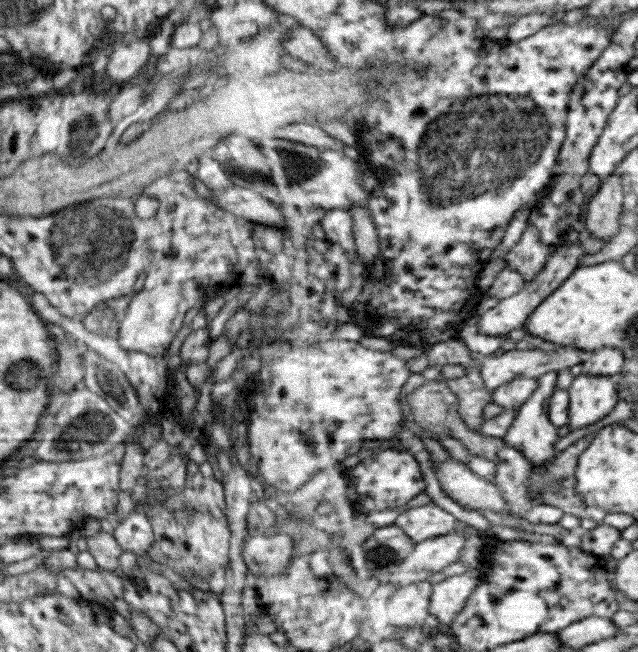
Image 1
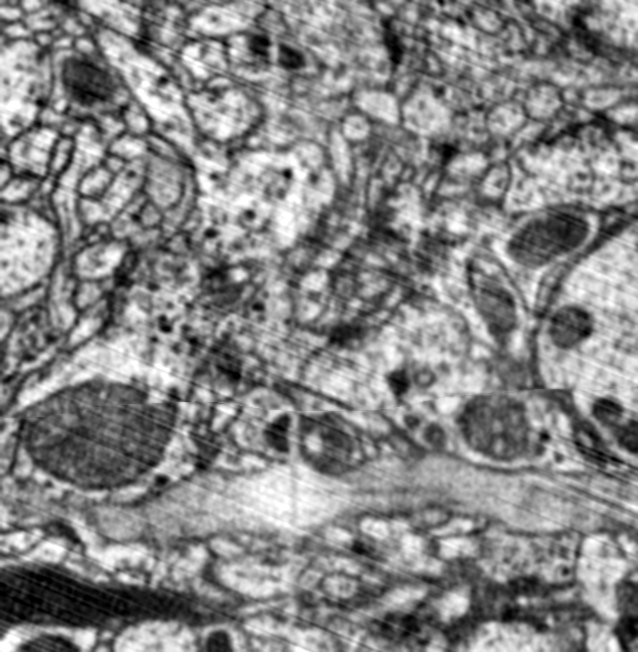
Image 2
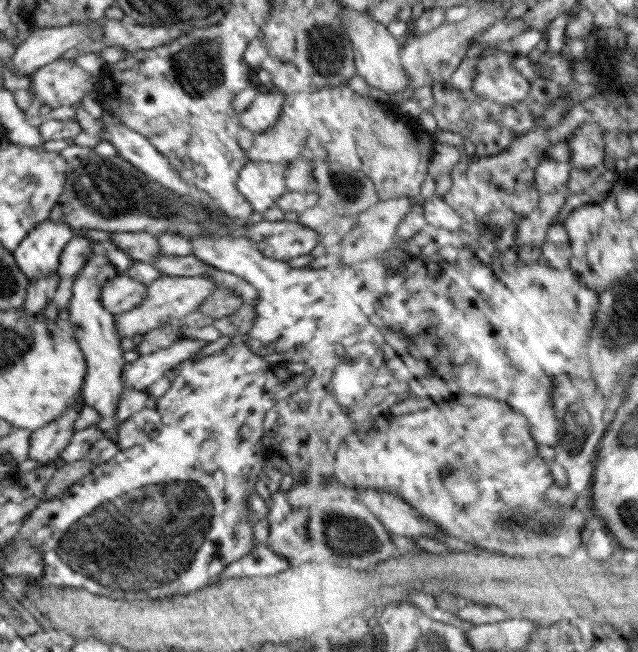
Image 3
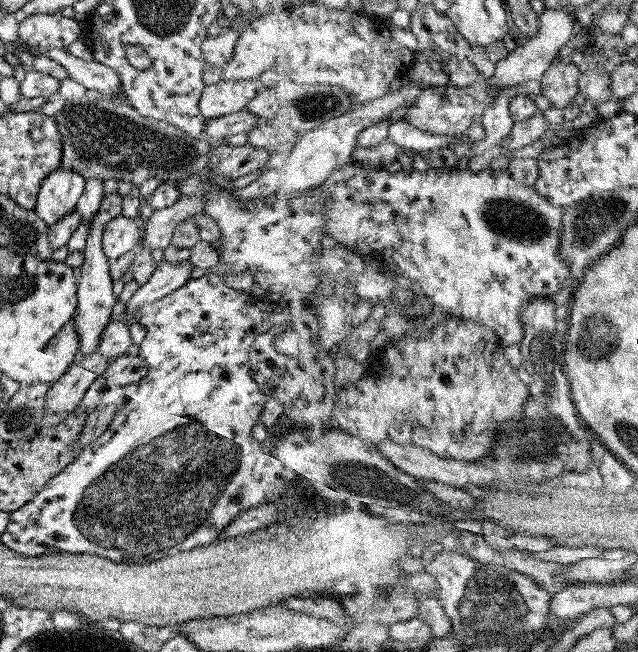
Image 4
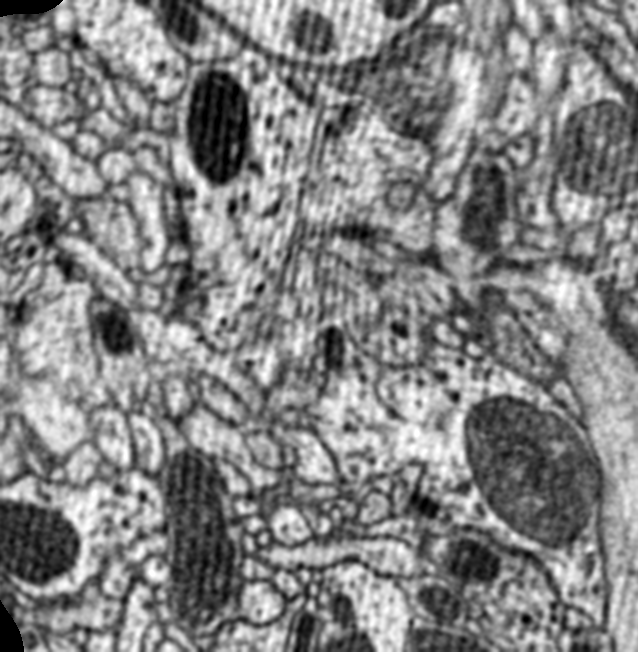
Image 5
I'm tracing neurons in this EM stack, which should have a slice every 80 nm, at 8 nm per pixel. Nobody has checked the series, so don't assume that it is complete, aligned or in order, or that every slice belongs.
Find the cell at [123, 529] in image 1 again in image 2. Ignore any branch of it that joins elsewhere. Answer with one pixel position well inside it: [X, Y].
[506, 119]

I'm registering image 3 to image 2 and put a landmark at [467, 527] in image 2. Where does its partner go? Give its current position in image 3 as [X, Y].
[480, 617]

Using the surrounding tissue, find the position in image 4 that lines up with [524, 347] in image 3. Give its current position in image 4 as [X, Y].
[485, 254]

